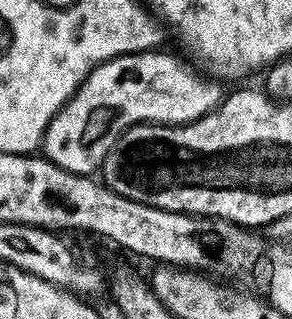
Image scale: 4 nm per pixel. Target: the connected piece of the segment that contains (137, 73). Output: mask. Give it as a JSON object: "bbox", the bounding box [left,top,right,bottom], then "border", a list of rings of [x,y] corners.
{"bbox":[43,49,222,175],"border":[[[153,49],[139,51],[133,55],[119,55],[110,61],[99,63],[86,76],[76,94],[50,121],[44,134],[43,154],[70,173],[92,175],[103,168],[104,158],[129,127],[135,127],[137,123],[165,123],[175,127],[178,123],[192,123],[195,119],[210,113],[222,102],[219,87],[221,84],[207,74],[196,75],[197,68],[187,58],[184,59],[179,59],[176,55],[167,55],[164,49]]]}

